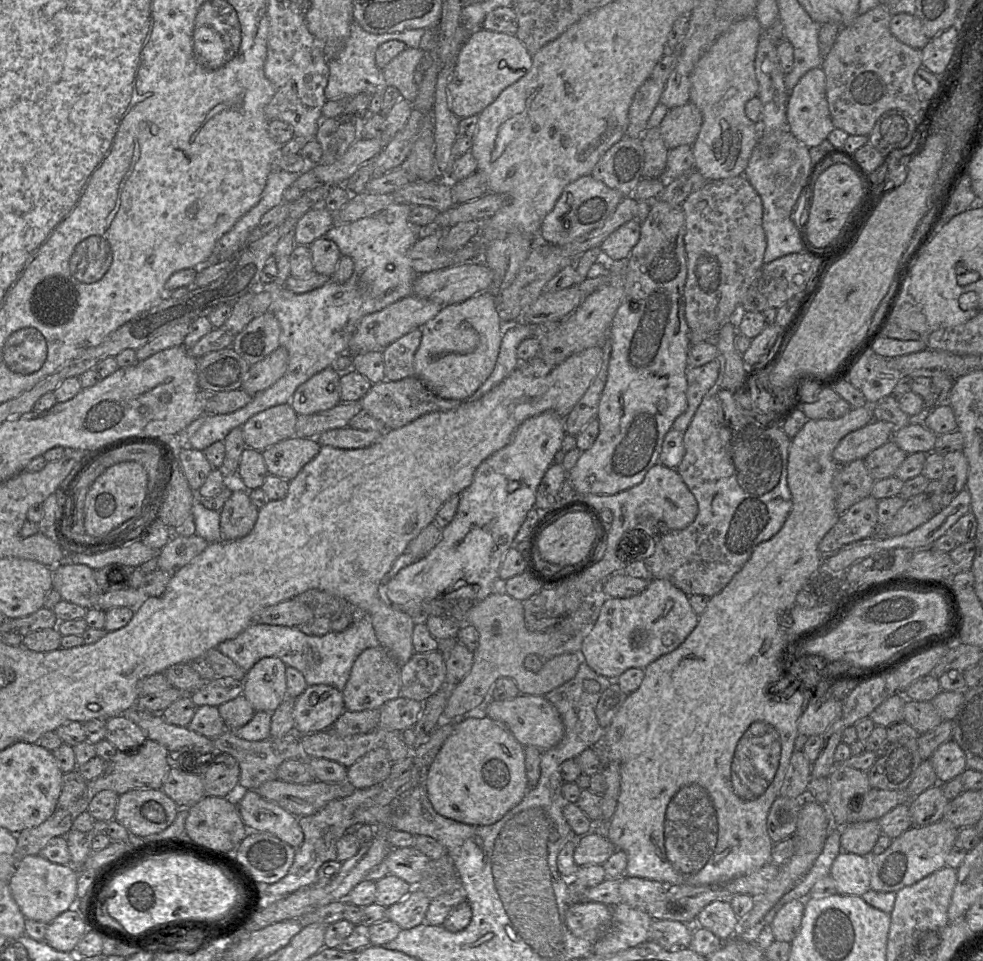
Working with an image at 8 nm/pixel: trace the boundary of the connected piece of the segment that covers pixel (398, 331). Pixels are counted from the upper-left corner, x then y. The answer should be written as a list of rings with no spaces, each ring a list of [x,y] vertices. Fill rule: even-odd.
[[[414,294],[404,297],[384,309],[364,316],[351,337],[348,344],[348,352],[352,354],[383,351],[388,345],[397,341],[402,336],[415,328],[423,325],[434,318],[443,306],[437,302],[415,296]]]

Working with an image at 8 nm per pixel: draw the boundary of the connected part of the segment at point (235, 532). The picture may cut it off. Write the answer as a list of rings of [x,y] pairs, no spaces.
[[[248,490],[233,491],[220,511],[223,540],[233,541],[248,535],[257,521],[258,510],[251,502]]]

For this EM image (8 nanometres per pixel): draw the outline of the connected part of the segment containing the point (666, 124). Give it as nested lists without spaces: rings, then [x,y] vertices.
[[[692,102],[668,111],[659,129],[669,150],[683,145],[693,145],[703,122],[701,111]]]

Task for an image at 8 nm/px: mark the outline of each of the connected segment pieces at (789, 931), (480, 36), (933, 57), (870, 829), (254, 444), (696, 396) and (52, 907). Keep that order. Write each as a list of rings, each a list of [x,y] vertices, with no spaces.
[[[792,900],[779,909],[771,923],[774,940],[791,943],[795,939],[804,909],[804,900]]]
[[[478,28],[470,31],[462,45],[451,81],[447,99],[452,112],[459,118],[479,115],[500,93],[512,85],[532,67],[532,55],[516,35]]]
[[[950,27],[930,39],[921,50],[922,67],[940,77],[947,71],[958,43],[956,27]]]
[[[878,820],[848,823],[841,828],[840,846],[843,852],[869,857],[882,834]]]
[[[290,403],[276,405],[255,414],[242,425],[246,447],[263,452],[295,436],[297,416]]]
[[[716,358],[699,367],[687,367],[687,408],[676,418],[672,428],[685,432],[694,417],[703,397],[715,384],[720,370],[720,361]]]
[[[40,855],[18,858],[16,870],[9,880],[11,894],[26,919],[51,923],[77,903],[78,870],[72,865],[52,863]]]

